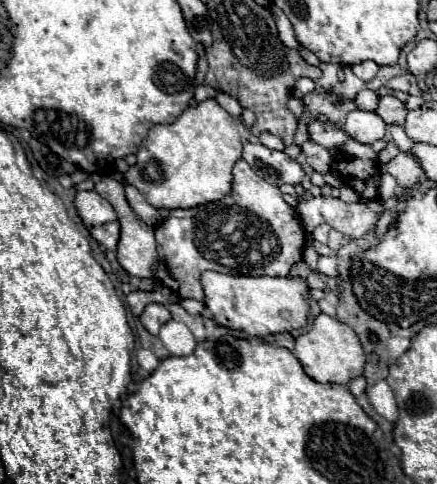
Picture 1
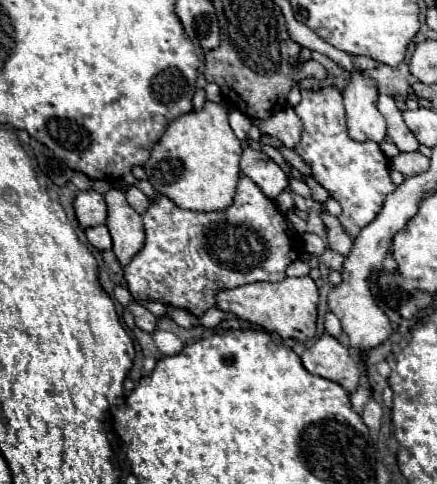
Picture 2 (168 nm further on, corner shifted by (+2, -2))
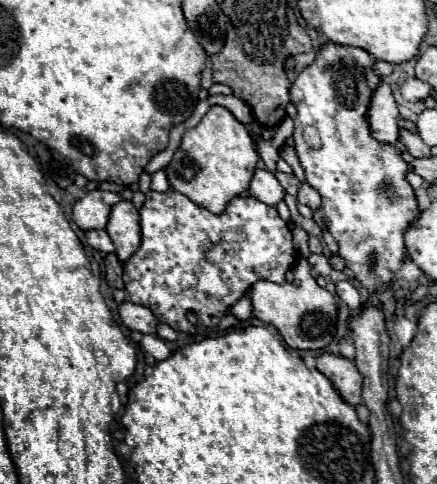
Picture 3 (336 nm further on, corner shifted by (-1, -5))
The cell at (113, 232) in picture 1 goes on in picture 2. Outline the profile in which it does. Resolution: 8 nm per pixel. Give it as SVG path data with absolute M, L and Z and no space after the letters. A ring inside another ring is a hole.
M105 225L89 227L89 229L85 229L85 235L87 235L89 243L91 243L93 247L97 247L99 251L111 249L111 235L109 235L109 229L107 229Z

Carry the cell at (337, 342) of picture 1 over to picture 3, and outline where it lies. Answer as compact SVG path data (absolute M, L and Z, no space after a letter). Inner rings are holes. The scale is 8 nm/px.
M322 354L316 368L330 378L342 400L346 400L350 406L358 406L362 402L362 374L352 360L336 354Z

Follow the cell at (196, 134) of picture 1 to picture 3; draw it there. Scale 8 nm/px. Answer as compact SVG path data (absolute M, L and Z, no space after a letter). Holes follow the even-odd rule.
M212 106L198 126L186 130L172 162L166 166L166 174L172 190L188 196L194 204L210 210L212 214L222 214L232 198L248 190L258 160L256 144L246 126L238 122L230 110Z

